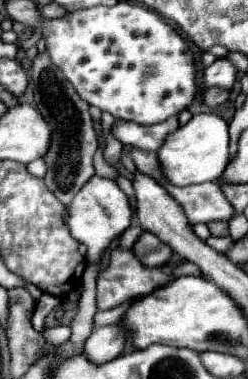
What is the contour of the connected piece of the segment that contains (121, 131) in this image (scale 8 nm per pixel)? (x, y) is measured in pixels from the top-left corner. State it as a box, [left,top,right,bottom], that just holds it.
[110,118,178,152]

